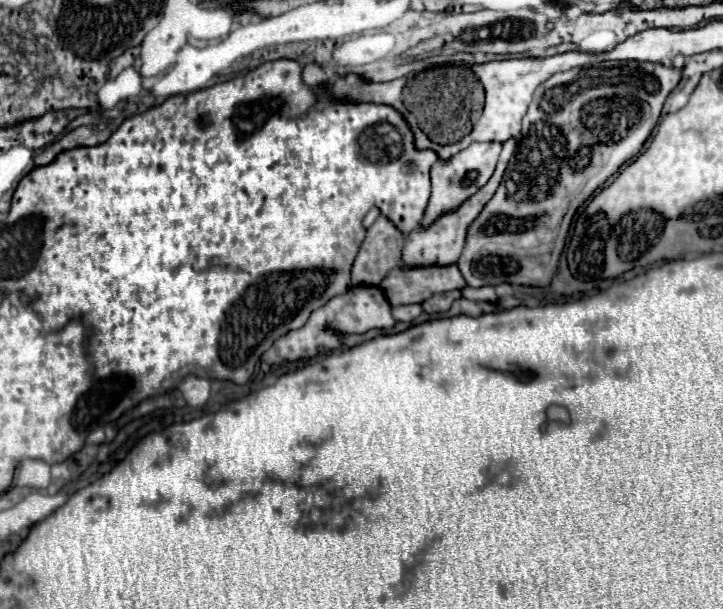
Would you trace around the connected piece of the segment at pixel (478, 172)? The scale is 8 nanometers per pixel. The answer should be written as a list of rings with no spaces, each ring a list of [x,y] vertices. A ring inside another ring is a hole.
[[[484,142],[484,144],[472,144],[466,150],[458,152],[456,156],[442,160],[438,158],[430,170],[430,178],[432,178],[432,196],[422,220],[422,228],[428,228],[430,224],[434,224],[440,216],[450,214],[454,210],[458,210],[468,198],[472,198],[492,176],[498,156],[500,156],[502,144],[496,142]]]

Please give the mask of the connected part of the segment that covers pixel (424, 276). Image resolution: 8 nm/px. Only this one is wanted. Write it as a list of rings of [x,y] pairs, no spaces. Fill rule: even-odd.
[[[456,264],[450,266],[414,266],[414,268],[394,268],[382,280],[382,290],[392,306],[424,302],[436,292],[462,290],[466,280]]]

